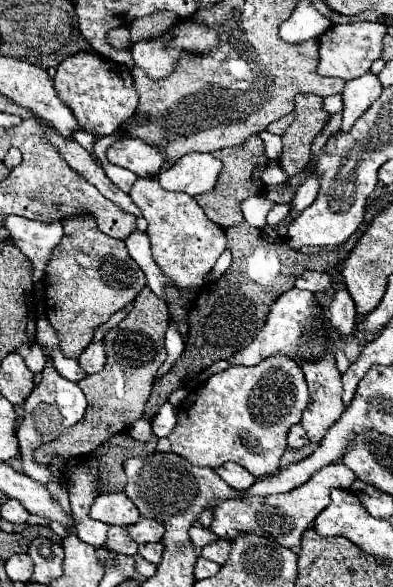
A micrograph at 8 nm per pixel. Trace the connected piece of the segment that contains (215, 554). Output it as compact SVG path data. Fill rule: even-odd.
M218 538L214 544L202 548L200 554L204 558L208 558L208 560L212 560L212 562L216 562L216 564L222 566L228 560L228 556L230 556L230 542L224 540L224 538Z

